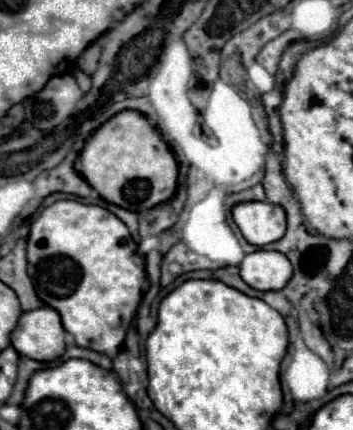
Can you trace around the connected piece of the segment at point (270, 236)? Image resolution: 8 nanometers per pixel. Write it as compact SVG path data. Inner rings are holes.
M243 202L233 208L233 220L249 244L265 246L283 238L287 228L285 210L269 202Z

